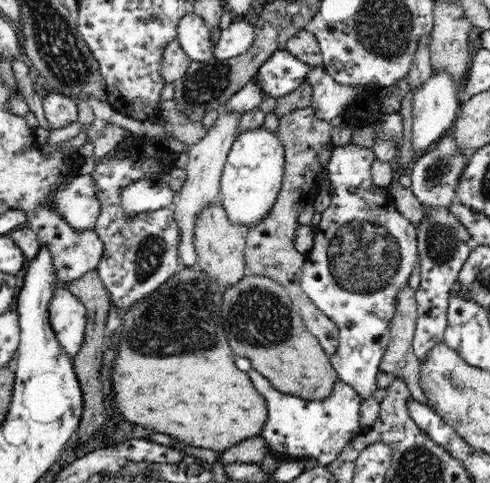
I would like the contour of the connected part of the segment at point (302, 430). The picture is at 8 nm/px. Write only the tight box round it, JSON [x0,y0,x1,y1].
[247,368,363,465]

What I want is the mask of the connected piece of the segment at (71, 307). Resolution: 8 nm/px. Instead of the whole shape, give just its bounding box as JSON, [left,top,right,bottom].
[49,288,87,358]

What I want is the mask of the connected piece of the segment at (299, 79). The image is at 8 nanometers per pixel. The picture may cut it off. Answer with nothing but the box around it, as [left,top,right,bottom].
[254,49,311,98]

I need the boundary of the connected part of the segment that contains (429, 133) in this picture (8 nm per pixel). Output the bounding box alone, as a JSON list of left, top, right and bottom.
[412,69,458,152]

